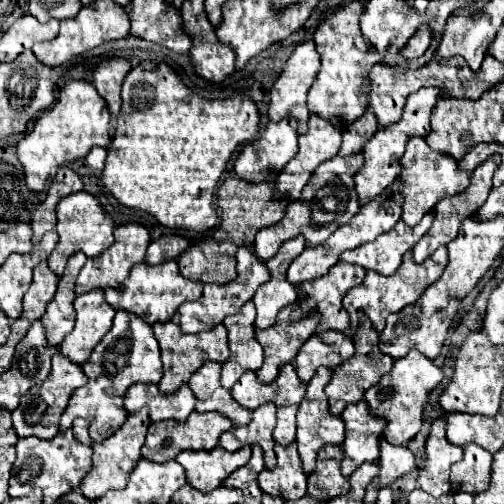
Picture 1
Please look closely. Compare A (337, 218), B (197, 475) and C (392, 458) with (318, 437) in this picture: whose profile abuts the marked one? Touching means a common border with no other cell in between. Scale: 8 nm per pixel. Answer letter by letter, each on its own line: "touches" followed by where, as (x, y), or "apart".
A: apart
B: apart
C: apart

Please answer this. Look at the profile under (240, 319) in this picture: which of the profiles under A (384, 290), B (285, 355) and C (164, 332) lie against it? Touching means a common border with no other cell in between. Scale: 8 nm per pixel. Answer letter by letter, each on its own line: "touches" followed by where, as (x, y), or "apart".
A: apart
B: touches (261, 347)
C: touches (227, 341)

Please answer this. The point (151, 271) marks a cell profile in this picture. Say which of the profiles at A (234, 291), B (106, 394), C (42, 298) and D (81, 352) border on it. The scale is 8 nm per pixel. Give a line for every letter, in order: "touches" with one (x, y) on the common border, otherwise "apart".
A: touches (188, 301)
B: touches (137, 315)
C: apart
D: touches (107, 302)

